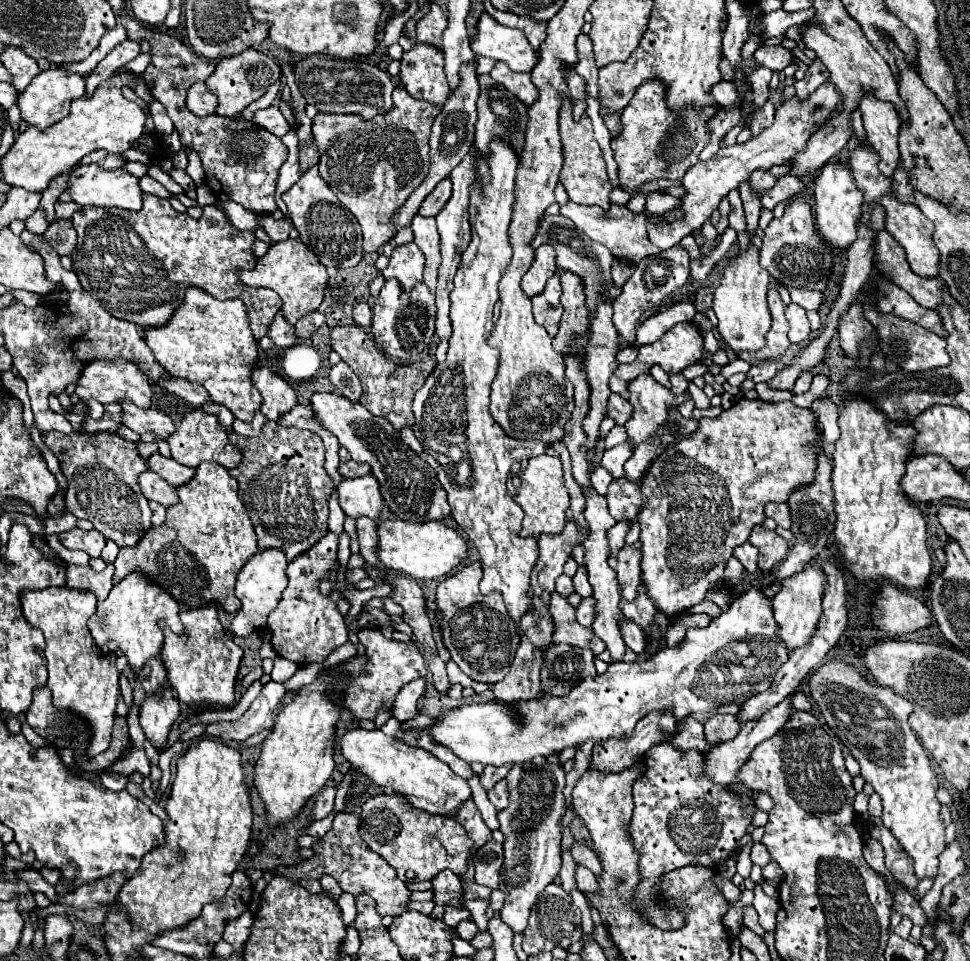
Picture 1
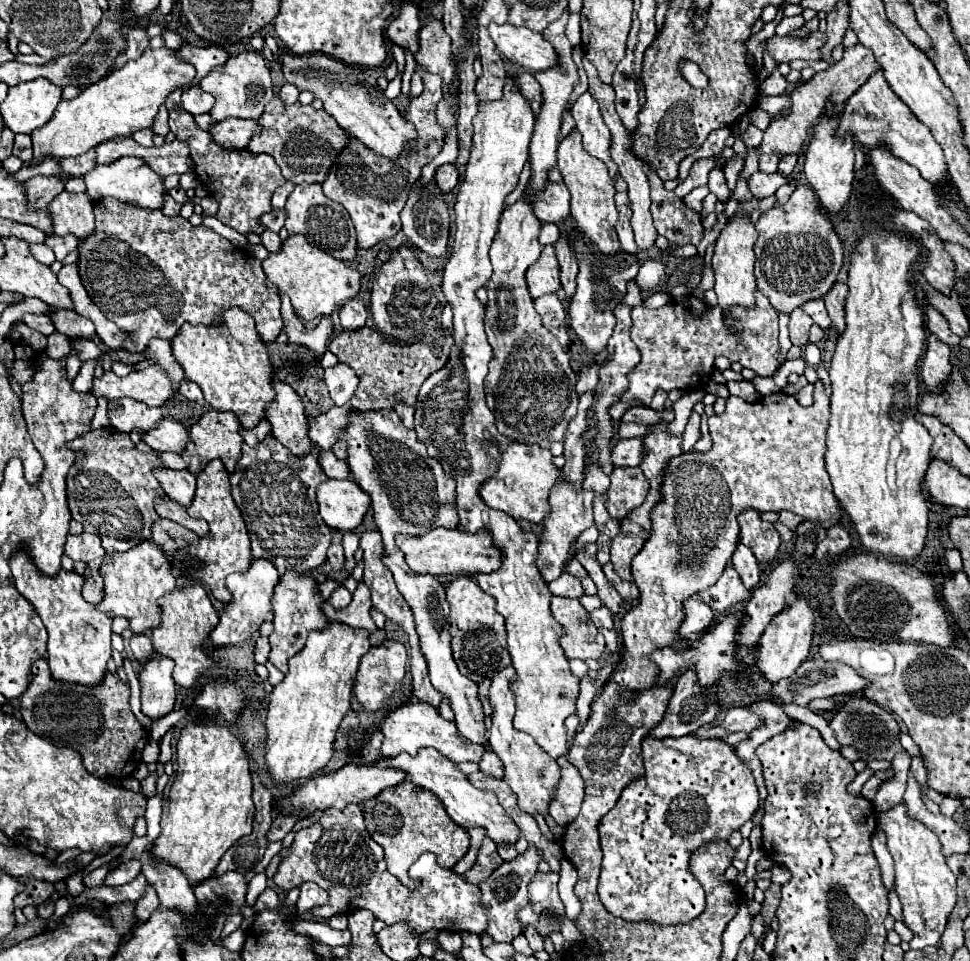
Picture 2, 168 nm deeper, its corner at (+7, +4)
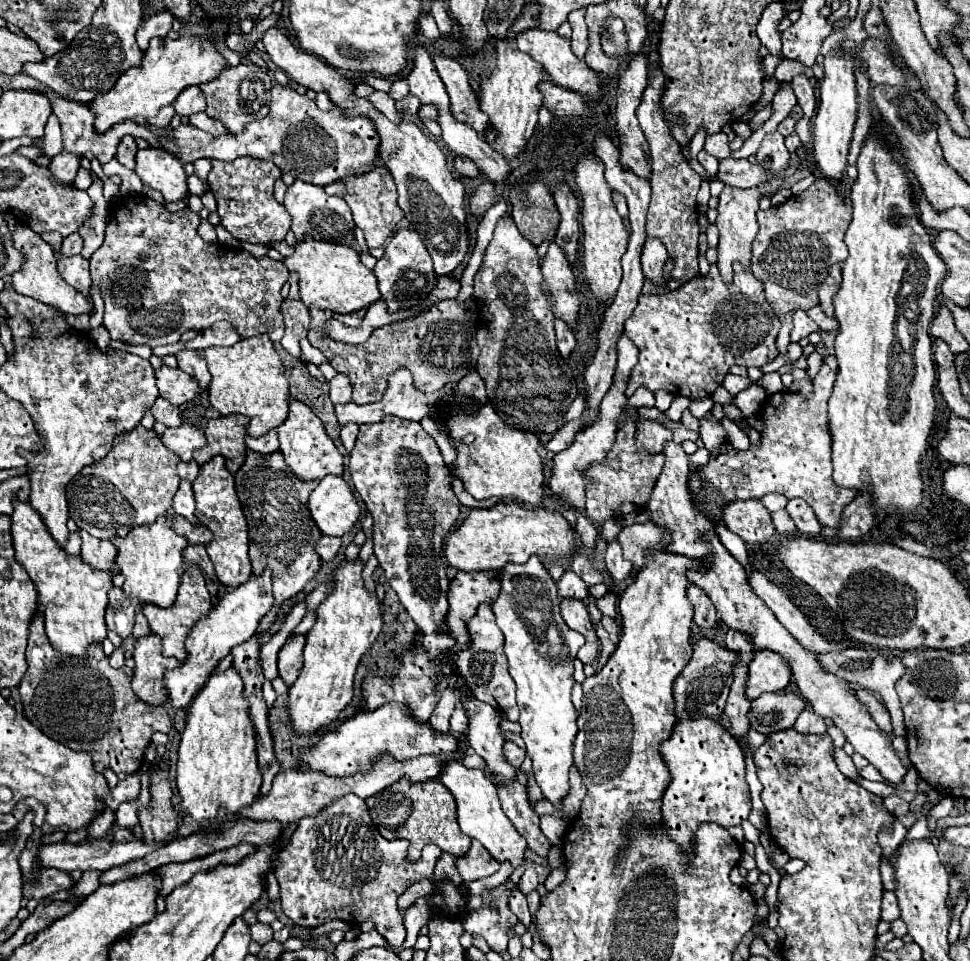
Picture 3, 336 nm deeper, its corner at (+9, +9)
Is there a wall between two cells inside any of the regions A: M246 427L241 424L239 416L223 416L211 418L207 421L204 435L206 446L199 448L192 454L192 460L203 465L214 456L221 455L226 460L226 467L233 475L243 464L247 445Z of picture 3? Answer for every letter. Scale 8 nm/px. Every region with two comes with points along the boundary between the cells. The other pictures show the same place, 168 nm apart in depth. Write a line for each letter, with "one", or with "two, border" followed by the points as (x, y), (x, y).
A: one

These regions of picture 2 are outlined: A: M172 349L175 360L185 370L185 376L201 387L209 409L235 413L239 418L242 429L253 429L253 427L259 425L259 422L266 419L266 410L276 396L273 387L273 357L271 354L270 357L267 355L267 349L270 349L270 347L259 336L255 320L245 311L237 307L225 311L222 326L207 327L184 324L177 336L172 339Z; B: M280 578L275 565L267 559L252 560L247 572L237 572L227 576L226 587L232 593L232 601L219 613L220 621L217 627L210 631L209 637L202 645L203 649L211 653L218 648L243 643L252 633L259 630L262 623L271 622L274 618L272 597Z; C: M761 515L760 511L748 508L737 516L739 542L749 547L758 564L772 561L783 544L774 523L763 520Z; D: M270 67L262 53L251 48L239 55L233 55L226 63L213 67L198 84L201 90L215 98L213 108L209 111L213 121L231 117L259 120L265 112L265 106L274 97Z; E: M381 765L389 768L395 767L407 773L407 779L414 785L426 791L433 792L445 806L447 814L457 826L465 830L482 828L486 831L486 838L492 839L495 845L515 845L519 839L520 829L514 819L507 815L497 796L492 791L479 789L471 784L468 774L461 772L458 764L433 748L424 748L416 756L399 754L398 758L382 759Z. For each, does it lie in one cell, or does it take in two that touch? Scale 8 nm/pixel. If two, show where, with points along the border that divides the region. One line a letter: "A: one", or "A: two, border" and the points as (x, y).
A: one
B: one
C: one
D: one
E: one

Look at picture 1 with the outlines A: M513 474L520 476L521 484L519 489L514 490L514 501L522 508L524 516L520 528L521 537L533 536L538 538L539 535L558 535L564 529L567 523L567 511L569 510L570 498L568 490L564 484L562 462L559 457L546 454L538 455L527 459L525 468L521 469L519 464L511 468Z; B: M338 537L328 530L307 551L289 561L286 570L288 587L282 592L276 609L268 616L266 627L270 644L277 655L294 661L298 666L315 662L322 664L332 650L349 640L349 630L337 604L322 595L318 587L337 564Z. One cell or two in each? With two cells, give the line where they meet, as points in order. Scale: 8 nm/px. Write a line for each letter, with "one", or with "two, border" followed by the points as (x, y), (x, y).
A: one
B: one

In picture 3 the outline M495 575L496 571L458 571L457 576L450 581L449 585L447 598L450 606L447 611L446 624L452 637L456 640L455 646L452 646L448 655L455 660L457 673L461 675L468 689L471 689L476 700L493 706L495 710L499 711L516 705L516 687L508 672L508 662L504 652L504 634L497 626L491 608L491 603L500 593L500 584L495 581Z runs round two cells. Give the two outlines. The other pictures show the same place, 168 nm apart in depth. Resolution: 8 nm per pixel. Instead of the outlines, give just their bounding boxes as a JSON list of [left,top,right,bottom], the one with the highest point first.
[[446,571,500,659],[455,603,516,710]]

